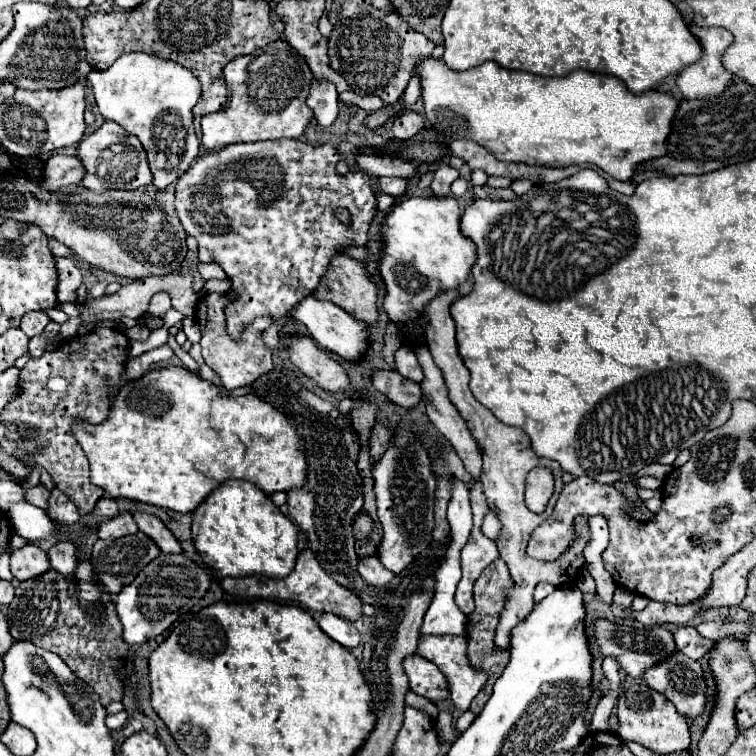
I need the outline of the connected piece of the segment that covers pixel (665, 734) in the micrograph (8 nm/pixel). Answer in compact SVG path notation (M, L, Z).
M646 682L634 684L618 698L616 716L618 716L618 730L614 734L618 738L642 744L644 748L656 754L670 754L670 752L686 750L690 744L690 730L688 730L688 722L684 720L684 716L676 712L674 704L666 700L666 696L652 692Z

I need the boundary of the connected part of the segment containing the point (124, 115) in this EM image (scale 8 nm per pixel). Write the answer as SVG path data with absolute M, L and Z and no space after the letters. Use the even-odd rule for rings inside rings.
M136 52L120 56L106 70L92 70L88 82L92 84L100 114L142 142L156 190L164 190L190 168L200 152L192 124L192 108L200 98L200 82L190 70L176 62Z

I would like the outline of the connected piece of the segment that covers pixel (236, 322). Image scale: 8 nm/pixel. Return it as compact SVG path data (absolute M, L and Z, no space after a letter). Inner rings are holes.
M288 138L232 144L202 154L176 182L176 212L186 234L198 240L198 260L218 262L232 284L230 294L236 296L236 300L228 304L228 332L232 332L232 336L238 336L242 324L256 316L288 318L282 326L282 336L294 334L298 324L288 312L296 302L314 292L330 258L336 256L344 244L364 246L368 242L368 226L376 216L370 176L366 172L348 172L340 176L336 172L338 158L334 146L312 146ZM342 206L348 206L350 226L336 218L336 210Z

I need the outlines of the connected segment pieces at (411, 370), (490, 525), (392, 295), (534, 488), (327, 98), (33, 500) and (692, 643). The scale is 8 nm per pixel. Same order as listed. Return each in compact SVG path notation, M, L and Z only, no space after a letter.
M402 346L394 352L394 368L396 372L400 372L404 378L410 378L414 382L418 382L420 378L424 378L422 368L414 356L414 352L408 346Z
M490 511L483 520L482 531L490 539L495 540L500 532L501 524L494 512Z
M410 196L402 202L396 202L392 210L382 220L380 240L382 240L382 254L378 262L378 270L386 288L382 308L392 322L408 322L420 316L420 308L424 308L426 300L432 296L458 288L470 274L472 264L476 262L476 246L470 240L464 240L460 232L460 216L462 210L452 196Z
M534 468L526 478L525 504L534 514L546 510L546 504L554 492L554 476L548 468Z
M314 80L310 86L310 96L308 96L308 106L312 108L316 120L320 126L328 128L338 116L338 94L332 82L326 80Z
M42 484L24 490L24 498L28 504L42 508L48 514L48 498L50 498L50 490L46 490Z
M682 626L682 628L678 628L678 630L674 632L674 640L676 640L676 648L678 648L682 654L690 656L692 660L700 660L700 658L706 656L706 654L712 650L712 646L714 646L714 640L702 638L702 636L696 632L696 628L692 628L692 626Z

